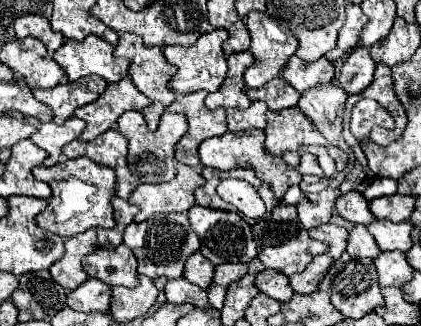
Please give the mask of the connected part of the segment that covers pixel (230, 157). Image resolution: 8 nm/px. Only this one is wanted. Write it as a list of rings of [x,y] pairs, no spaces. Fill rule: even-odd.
[[[250,129],[250,131],[242,131],[242,133],[226,131],[220,137],[212,137],[204,143],[200,143],[198,157],[200,157],[202,165],[214,167],[214,169],[220,169],[220,171],[230,171],[230,169],[238,169],[238,167],[252,167],[256,177],[260,181],[268,183],[274,197],[280,201],[284,197],[284,193],[288,191],[288,187],[298,185],[302,181],[302,177],[290,165],[286,165],[280,157],[268,153],[266,147],[264,147],[264,139],[266,139],[266,135],[264,135],[262,129]]]

